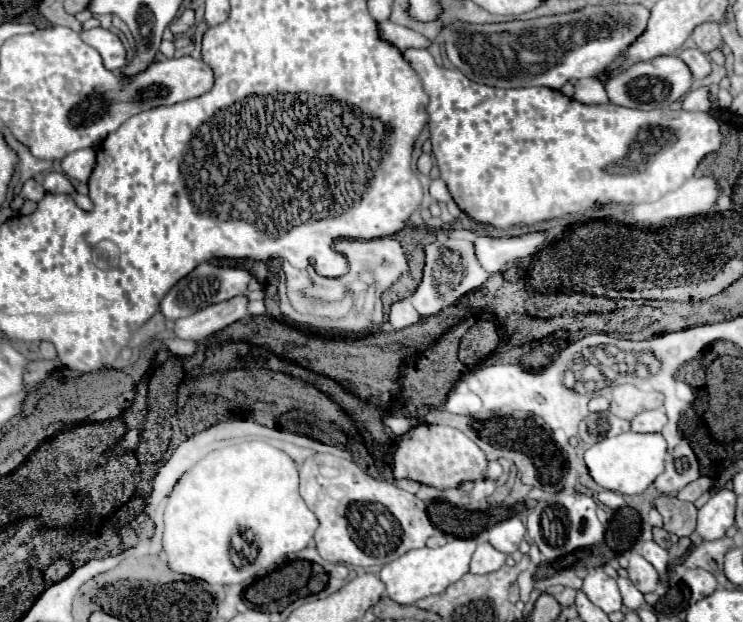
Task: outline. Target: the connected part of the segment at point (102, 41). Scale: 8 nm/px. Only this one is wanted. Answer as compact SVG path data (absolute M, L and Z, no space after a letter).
M95 27L95 29L83 31L81 39L99 51L99 55L101 55L101 59L109 71L117 71L127 63L125 49L123 49L123 45L115 33L101 29L101 27Z

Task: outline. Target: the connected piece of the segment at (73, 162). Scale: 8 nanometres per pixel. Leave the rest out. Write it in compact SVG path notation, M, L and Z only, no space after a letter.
M79 149L75 153L69 153L61 161L61 169L69 179L87 183L91 171L95 167L95 151L93 149Z

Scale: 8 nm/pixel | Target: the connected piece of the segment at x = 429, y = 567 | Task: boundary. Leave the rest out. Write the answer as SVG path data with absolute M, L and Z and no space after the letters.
M453 539L437 549L413 549L401 555L399 559L385 565L379 573L379 579L385 583L389 597L401 605L413 605L423 597L443 593L451 583L459 581L469 571L469 561L475 551L475 539Z

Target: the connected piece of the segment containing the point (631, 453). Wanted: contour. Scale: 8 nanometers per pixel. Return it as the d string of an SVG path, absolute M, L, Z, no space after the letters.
M602 432L600 441L591 445L585 451L585 465L589 469L589 475L593 481L609 491L617 491L623 495L639 495L643 493L657 475L661 475L665 467L665 455L667 455L667 443L663 435L659 433L621 433L621 435L609 435Z

